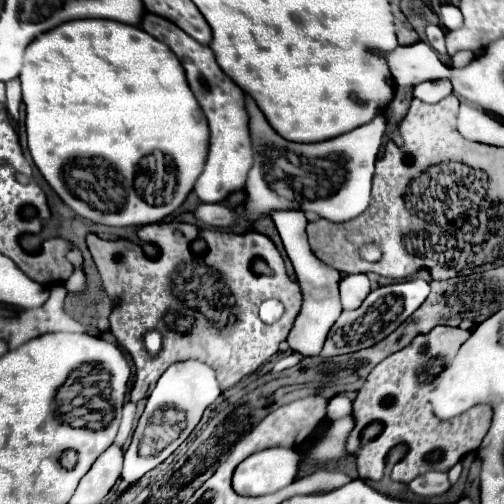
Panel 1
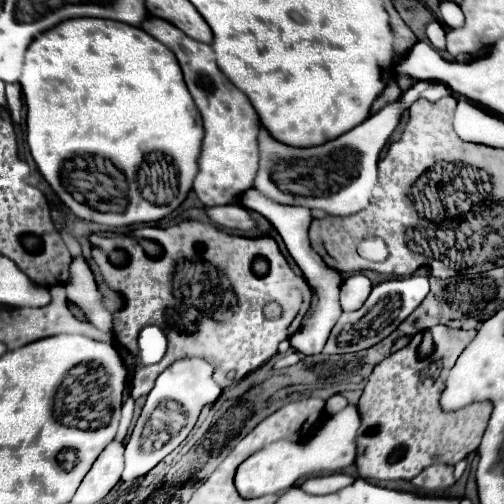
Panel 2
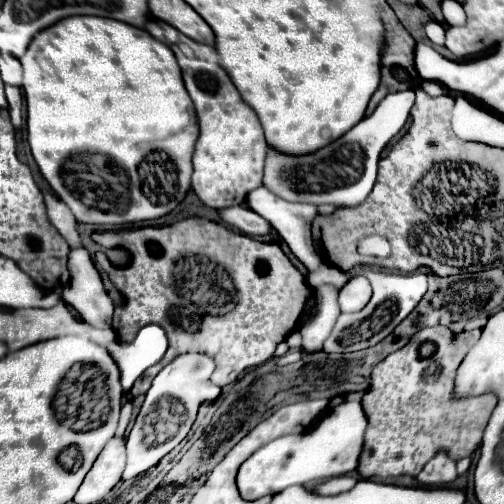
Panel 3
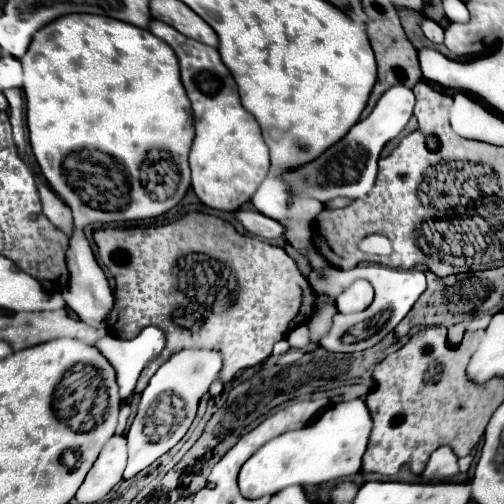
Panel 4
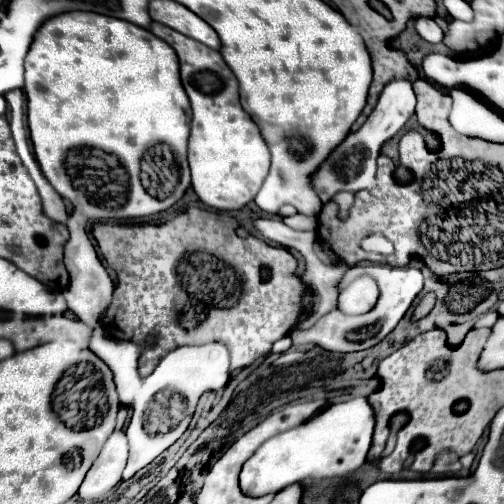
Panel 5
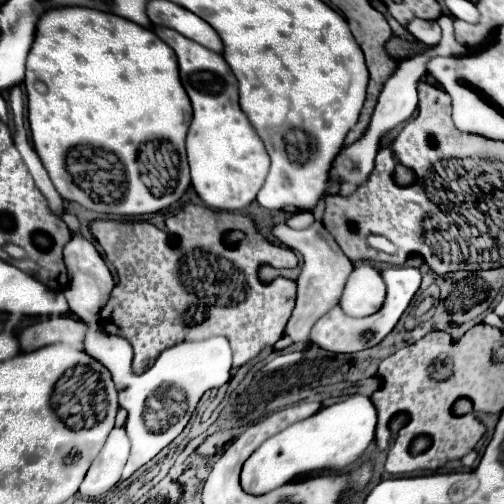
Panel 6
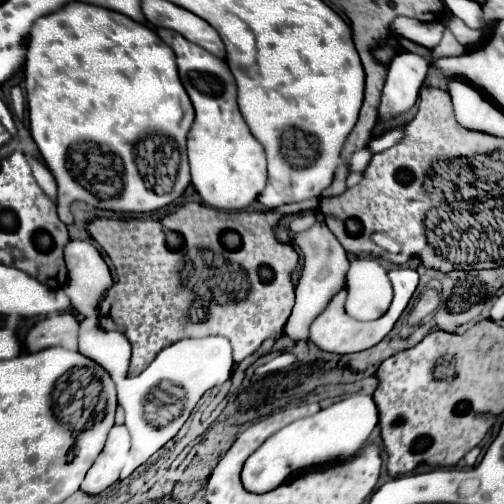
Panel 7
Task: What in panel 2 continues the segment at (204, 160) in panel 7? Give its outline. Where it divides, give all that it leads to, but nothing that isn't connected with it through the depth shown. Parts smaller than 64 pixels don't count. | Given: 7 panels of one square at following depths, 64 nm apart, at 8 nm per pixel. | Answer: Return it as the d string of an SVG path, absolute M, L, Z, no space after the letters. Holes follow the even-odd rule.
M148 16L142 22L142 30L168 46L184 72L186 86L202 114L204 120L204 140L202 154L198 160L200 172L194 180L194 192L204 206L220 206L238 202L240 194L244 194L252 186L252 176L256 176L258 168L258 114L252 108L248 96L240 92L218 68L214 60L214 50L210 44L196 42L180 32L174 24L168 24L162 18Z

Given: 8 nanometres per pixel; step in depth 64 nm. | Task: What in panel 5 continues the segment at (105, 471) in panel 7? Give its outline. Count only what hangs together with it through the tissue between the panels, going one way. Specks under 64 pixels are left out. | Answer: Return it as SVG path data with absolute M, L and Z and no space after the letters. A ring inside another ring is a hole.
M112 432L112 436L106 440L100 456L88 470L88 476L84 478L78 498L88 502L88 500L100 500L106 492L110 492L120 480L122 480L122 470L126 466L128 458L128 440L126 434Z

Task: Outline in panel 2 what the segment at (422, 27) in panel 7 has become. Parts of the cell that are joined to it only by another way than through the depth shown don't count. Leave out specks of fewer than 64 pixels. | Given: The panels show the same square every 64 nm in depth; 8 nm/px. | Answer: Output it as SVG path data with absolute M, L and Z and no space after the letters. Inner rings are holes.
M430 22L426 26L426 36L428 36L430 44L438 50L444 50L444 34L446 32L444 32L444 26L440 22Z

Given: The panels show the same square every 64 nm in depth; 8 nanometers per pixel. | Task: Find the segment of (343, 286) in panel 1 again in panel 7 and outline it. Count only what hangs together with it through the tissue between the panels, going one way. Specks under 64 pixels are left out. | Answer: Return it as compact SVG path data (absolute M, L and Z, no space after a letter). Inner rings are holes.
M350 256L346 292L346 312L356 320L376 320L392 302L392 284L386 270L372 258Z

